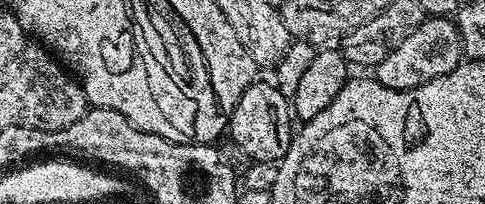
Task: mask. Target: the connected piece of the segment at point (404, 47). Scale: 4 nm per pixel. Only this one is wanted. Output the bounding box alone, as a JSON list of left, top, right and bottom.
[376,16,463,90]

